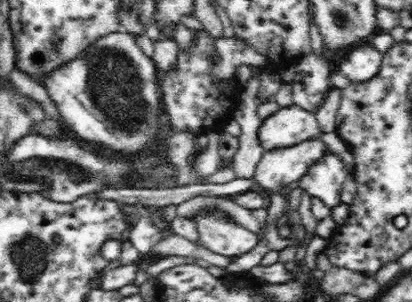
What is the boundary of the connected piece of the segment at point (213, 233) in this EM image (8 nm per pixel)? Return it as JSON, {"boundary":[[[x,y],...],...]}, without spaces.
{"boundary":[[[216,205],[202,208],[192,218],[200,244],[228,258],[242,255],[259,241],[256,234],[240,226]]]}

